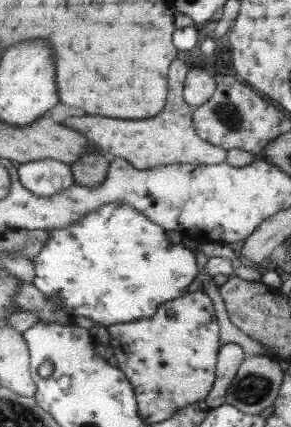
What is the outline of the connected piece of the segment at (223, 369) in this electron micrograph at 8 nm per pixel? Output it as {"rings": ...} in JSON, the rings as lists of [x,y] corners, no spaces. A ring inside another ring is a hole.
{"rings":[[[229,343],[221,345],[216,360],[216,374],[210,395],[204,398],[204,402],[210,409],[219,407],[225,403],[225,394],[231,380],[235,378],[240,364],[246,359],[246,354],[239,344]]]}

